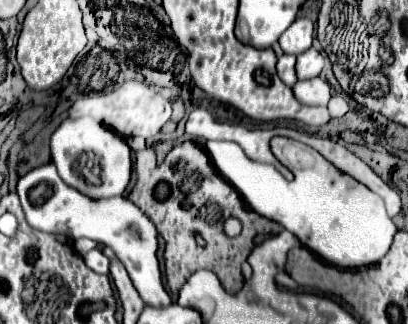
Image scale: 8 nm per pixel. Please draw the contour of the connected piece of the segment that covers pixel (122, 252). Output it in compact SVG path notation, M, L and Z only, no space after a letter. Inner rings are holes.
M53 164L39 166L21 176L17 182L17 194L21 198L21 206L29 226L41 232L67 236L67 222L83 222L83 230L76 234L76 238L69 239L76 241L89 238L103 246L109 246L125 264L133 286L147 306L163 308L171 304L171 298L163 288L157 260L157 230L153 222L129 198L107 198L103 202L95 202L83 194L77 194L77 190L65 186ZM101 204L107 204L107 208Z

